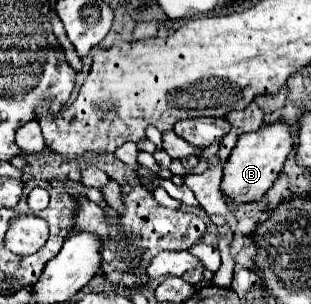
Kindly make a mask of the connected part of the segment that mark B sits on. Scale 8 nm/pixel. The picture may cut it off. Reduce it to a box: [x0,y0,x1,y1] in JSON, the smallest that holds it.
[221,122,293,204]

